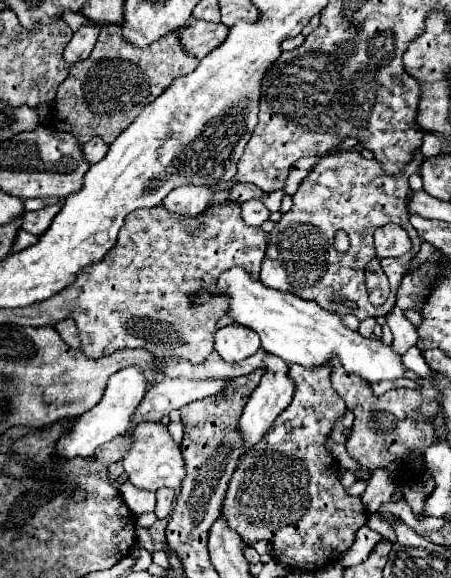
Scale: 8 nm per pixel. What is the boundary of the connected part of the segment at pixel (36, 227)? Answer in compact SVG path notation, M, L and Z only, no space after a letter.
M53 204L53 206L45 206L45 208L37 210L37 212L25 212L21 226L23 226L27 232L31 232L31 234L41 236L41 234L49 228L51 220L55 218L55 214L57 214L59 210L61 210L61 204Z

